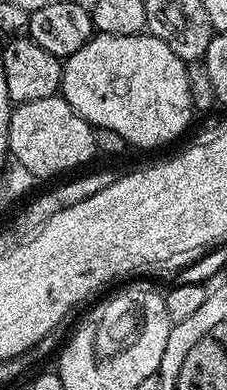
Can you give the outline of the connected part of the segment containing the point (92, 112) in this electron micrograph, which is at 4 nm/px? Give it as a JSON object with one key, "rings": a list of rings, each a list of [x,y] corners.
{"rings":[[[95,33],[88,43],[77,49],[77,53],[62,60],[62,65],[61,98],[92,128],[113,129],[113,133],[121,133],[132,148],[163,147],[173,142],[191,123],[193,108],[189,97],[187,64],[157,37],[146,33],[129,37]]]}

